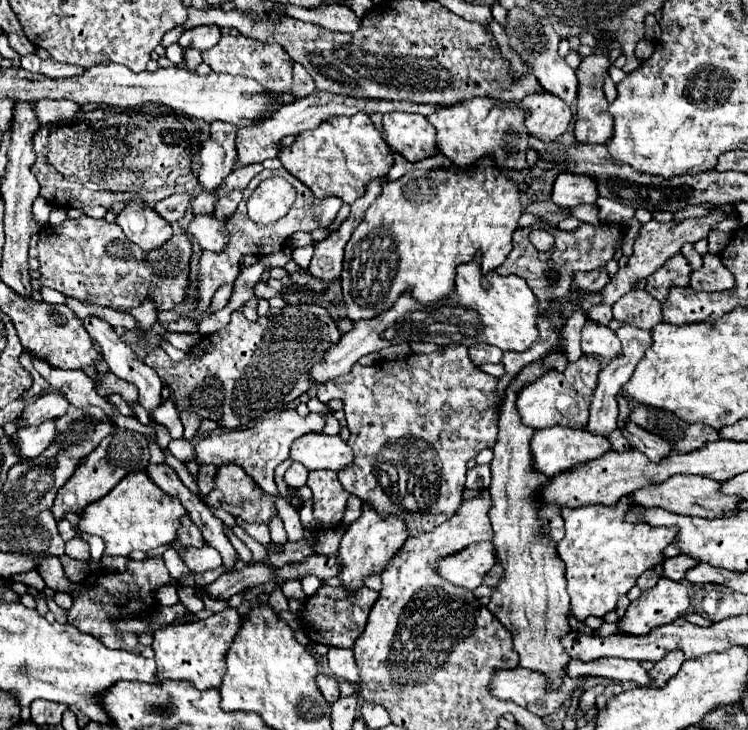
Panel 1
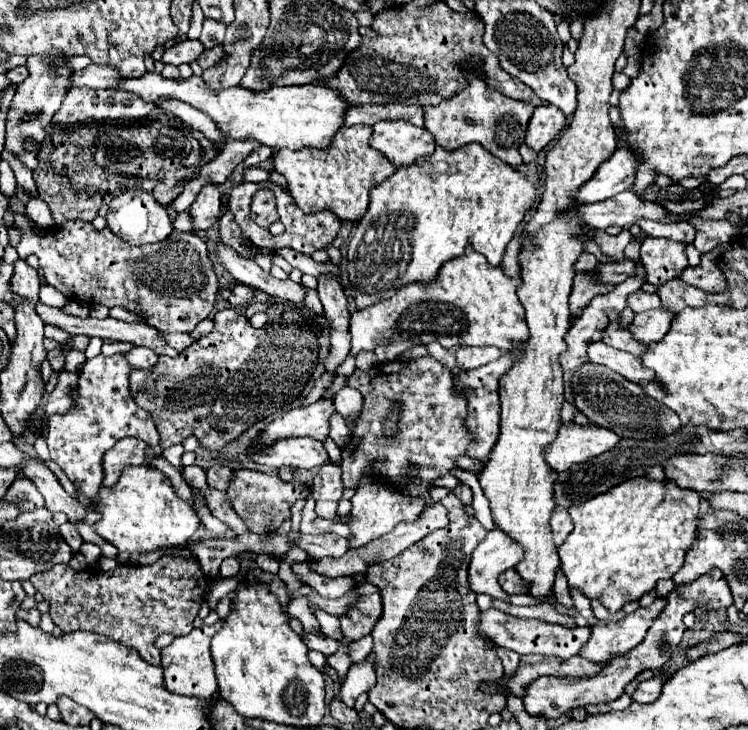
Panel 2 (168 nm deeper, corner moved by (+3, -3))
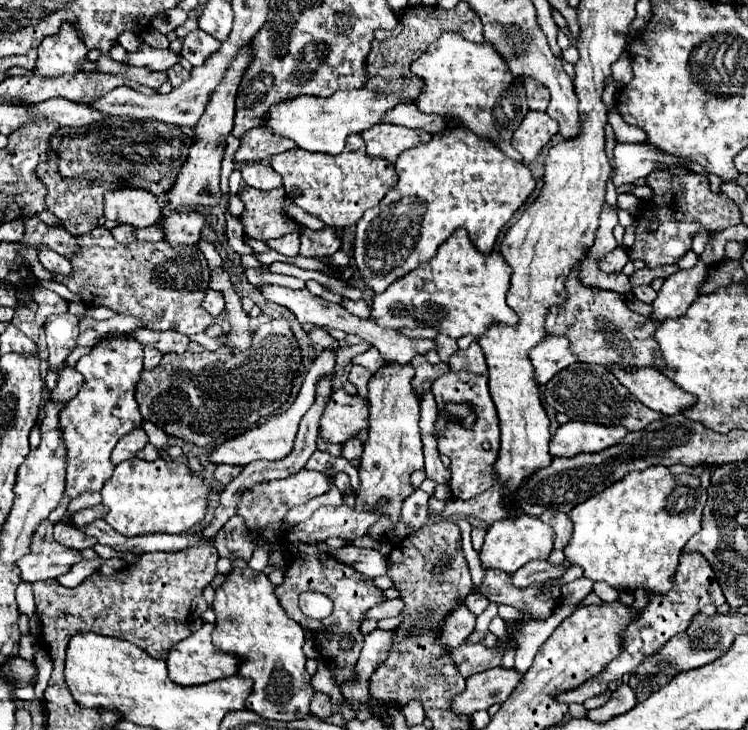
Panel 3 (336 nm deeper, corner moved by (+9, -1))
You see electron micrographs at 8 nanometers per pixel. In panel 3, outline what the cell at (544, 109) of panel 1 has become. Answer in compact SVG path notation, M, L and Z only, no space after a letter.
M528 111L512 137L512 147L524 157L526 163L534 161L540 149L558 133L556 121L542 111Z

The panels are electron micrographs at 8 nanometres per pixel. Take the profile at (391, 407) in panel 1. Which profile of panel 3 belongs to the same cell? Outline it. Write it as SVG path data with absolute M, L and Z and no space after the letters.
M416 355L416 357L410 361L410 365L412 365L414 371L416 371L416 375L414 375L414 379L412 379L412 389L414 389L414 393L416 393L418 397L422 397L426 391L430 391L430 385L434 383L434 379L438 379L438 377L442 375L442 371L440 371L438 365L428 363L422 355Z

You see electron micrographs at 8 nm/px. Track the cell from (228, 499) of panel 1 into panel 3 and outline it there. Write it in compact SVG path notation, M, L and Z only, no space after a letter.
M302 469L282 481L262 481L256 483L254 487L246 489L240 495L240 503L238 503L238 515L244 517L244 523L250 531L260 531L272 523L278 523L284 519L284 515L296 507L306 503L308 499L320 495L328 491L328 475L320 473L320 471L312 471L312 469Z

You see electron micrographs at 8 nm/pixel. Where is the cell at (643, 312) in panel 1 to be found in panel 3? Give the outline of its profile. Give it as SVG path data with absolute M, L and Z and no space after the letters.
M634 287L632 295L644 303L652 303L656 299L656 291L652 287Z

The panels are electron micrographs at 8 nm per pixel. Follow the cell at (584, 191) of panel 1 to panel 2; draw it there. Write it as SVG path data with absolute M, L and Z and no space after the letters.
M618 147L616 153L600 165L596 175L578 191L578 203L606 201L622 191L632 189L634 175L638 171L638 159L630 147Z

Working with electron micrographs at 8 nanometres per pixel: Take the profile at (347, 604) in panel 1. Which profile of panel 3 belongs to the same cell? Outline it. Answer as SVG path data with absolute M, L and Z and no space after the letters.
M386 599L376 603L372 609L366 611L366 619L384 619L384 617L396 617L402 609L400 599Z

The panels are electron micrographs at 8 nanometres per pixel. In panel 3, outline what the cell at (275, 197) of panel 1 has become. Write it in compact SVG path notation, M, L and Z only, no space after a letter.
M246 187L242 191L244 201L244 213L240 217L240 223L244 225L244 233L252 239L278 239L290 231L298 233L296 223L284 215L284 189L272 189L272 191L258 191L252 187Z

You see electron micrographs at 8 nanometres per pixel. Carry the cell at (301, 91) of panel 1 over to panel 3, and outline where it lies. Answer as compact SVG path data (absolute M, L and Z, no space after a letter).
M368 89L336 91L330 97L304 95L304 97L294 97L294 99L272 103L266 117L262 119L262 127L270 129L274 135L294 141L298 147L306 151L338 155L344 149L346 137L350 133L362 133L364 129L380 123L384 111L388 111L392 105L398 105L398 103L410 103L410 101L396 97L396 95L372 93Z

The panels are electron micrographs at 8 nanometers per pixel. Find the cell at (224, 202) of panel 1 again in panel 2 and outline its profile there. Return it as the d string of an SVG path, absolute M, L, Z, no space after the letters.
M176 99L161 100L159 106L166 112L176 115L178 119L182 119L188 127L204 133L210 141L222 141L224 135L222 131L218 131L218 127L214 127L214 121L206 115L202 115L202 111L194 111L194 107L184 105Z

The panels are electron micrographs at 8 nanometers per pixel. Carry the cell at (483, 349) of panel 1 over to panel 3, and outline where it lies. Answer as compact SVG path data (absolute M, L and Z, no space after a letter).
M474 341L466 351L456 351L452 357L450 357L450 369L452 371L460 371L460 369L468 369L468 371L474 371L474 373L488 373L488 365L486 365L486 357L484 357L484 351L482 347Z

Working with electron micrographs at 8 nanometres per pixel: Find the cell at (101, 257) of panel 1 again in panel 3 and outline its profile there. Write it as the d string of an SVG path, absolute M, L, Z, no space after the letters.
M96 225L92 231L76 237L78 247L70 259L72 271L68 275L50 273L54 281L64 283L86 307L104 305L116 313L138 317L146 329L172 329L184 335L204 331L208 313L202 307L210 269L198 245L170 245L168 241L148 243L134 241L122 245L114 239L110 229Z

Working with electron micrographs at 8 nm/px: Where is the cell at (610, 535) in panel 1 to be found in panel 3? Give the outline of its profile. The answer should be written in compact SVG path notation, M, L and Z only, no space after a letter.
M666 467L644 469L640 473L628 473L616 485L604 489L596 497L576 505L568 513L574 523L574 533L564 547L566 561L570 565L580 565L586 579L604 581L618 591L648 589L650 593L668 593L672 587L670 577L676 573L678 557L688 543L688 539L700 531L700 517L706 505L706 491L700 487L700 479L692 475L672 475Z

